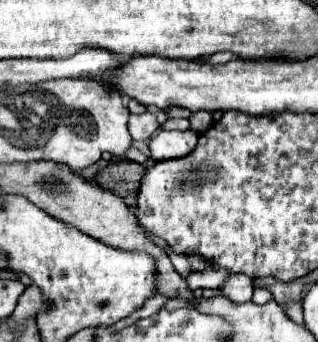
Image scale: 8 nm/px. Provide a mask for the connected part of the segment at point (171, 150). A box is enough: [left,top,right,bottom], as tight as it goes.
[150,130,198,162]

